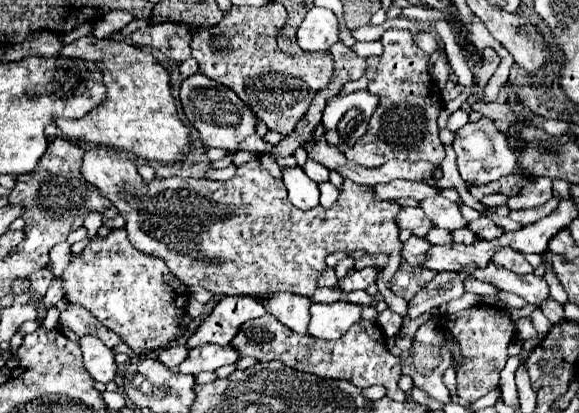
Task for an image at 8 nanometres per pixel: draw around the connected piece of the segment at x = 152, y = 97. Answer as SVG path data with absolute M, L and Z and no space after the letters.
M115 36L77 38L69 46L65 46L59 56L95 62L103 70L103 82L107 84L107 102L83 116L83 120L55 118L57 128L69 140L107 148L111 146L115 150L125 150L149 162L155 160L163 166L177 164L189 158L189 154L193 152L191 130L177 114L169 72L153 56Z

